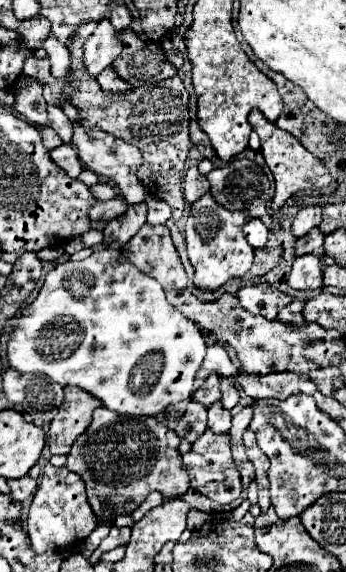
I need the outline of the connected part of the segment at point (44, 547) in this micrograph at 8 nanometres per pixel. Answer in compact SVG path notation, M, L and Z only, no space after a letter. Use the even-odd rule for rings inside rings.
M47 464L27 516L27 534L31 538L35 554L43 554L49 550L53 552L77 550L79 544L95 528L97 528L97 516L93 514L87 502L85 484L79 478L79 474L73 474L67 468L55 468L53 464Z

